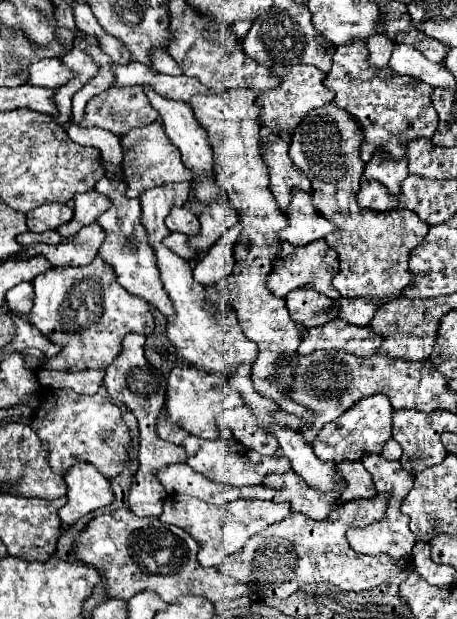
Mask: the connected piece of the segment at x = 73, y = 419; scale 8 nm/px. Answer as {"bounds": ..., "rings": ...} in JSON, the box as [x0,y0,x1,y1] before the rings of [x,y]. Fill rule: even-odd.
{"bounds":[31,389,131,477],"rings":[[[55,389],[35,411],[31,427],[39,439],[47,443],[47,461],[61,475],[77,461],[93,463],[105,477],[115,477],[125,467],[131,435],[121,419],[121,409],[101,395],[79,395],[71,389]]]}

